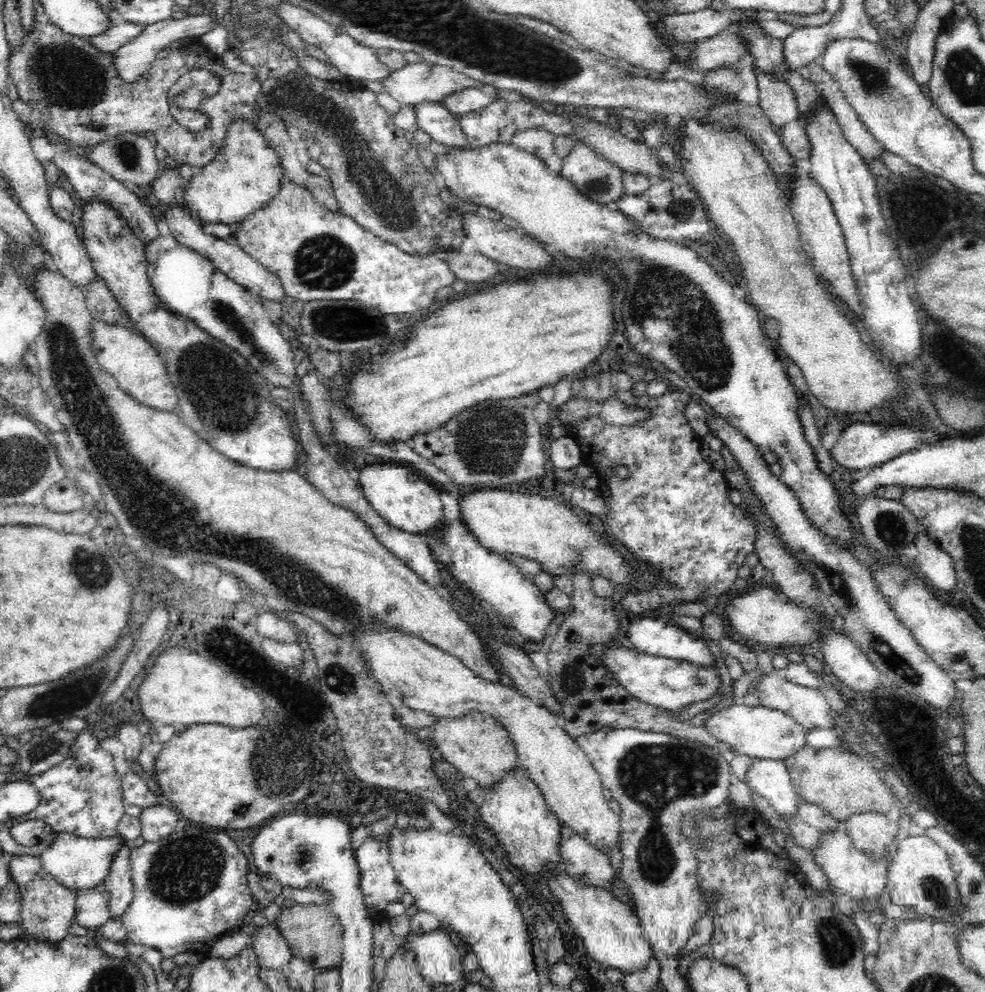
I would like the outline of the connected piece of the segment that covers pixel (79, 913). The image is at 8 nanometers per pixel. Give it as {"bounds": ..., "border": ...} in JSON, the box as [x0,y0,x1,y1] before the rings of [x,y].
{"bounds":[76,883,111,930],"border":[[[103,883],[88,890],[77,891],[76,922],[87,930],[98,930],[111,917],[109,914],[110,893]]]}

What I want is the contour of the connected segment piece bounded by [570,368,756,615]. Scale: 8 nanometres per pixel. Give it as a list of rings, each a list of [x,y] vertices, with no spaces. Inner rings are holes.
[[[608,368],[596,377],[572,380],[571,392],[575,400],[588,400],[604,402],[608,398],[617,398],[629,406],[647,408],[649,417],[640,421],[636,426],[611,426],[602,419],[590,416],[580,418],[574,426],[572,438],[580,446],[581,463],[589,464],[599,470],[597,481],[608,481],[610,496],[606,496],[605,509],[608,518],[604,518],[604,530],[620,542],[628,552],[632,552],[638,562],[650,564],[654,570],[660,572],[658,582],[652,586],[650,592],[630,592],[622,596],[620,604],[630,612],[642,615],[642,612],[652,608],[664,608],[664,604],[691,603],[702,592],[710,596],[720,596],[730,591],[737,579],[740,566],[745,564],[746,557],[754,552],[756,526],[749,517],[744,506],[734,505],[729,497],[729,482],[724,472],[716,470],[708,459],[702,455],[703,438],[690,427],[690,422],[684,416],[684,407],[688,401],[695,399],[684,391],[669,392],[666,390],[661,396],[650,399],[646,394],[640,398],[634,397],[631,388],[634,384],[630,374],[624,370]],[[618,465],[628,466],[630,478],[618,478],[613,473],[613,468]]]

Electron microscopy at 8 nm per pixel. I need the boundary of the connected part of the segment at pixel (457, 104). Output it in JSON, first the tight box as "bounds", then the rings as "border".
{"bounds":[442,87,495,117],"border":[[[466,87],[446,95],[442,104],[456,117],[478,112],[495,100],[488,88]]]}

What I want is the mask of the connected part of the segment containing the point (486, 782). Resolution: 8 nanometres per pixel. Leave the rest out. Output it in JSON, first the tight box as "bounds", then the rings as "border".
{"bounds":[433,709,518,789],"border":[[[470,709],[462,715],[445,715],[444,718],[437,718],[433,732],[436,746],[446,762],[450,762],[464,778],[471,778],[482,789],[493,786],[506,771],[518,766],[513,738],[492,714]]]}

